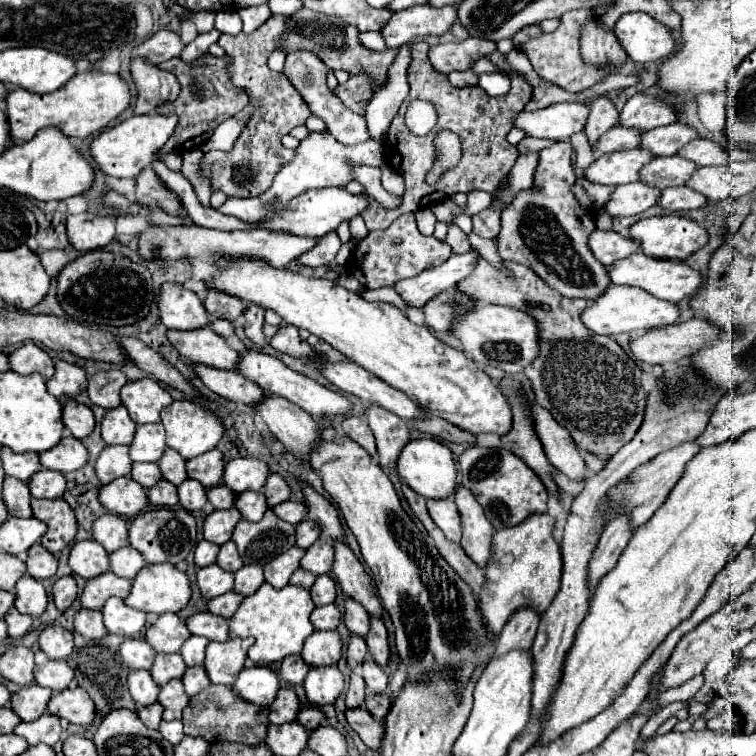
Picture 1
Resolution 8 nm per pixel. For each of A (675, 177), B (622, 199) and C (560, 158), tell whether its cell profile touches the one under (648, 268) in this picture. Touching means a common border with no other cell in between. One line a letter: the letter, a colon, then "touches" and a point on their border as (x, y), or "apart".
A: apart
B: apart
C: touches (608, 275)

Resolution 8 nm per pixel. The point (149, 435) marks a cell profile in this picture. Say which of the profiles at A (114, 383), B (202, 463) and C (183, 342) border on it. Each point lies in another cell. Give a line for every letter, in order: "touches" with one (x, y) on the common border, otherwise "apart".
A: apart
B: apart
C: apart

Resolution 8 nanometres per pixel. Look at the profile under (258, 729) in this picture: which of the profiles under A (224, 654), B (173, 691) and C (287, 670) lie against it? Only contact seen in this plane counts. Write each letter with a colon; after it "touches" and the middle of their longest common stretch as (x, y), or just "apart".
A: touches (221, 684)
B: touches (185, 707)
C: apart

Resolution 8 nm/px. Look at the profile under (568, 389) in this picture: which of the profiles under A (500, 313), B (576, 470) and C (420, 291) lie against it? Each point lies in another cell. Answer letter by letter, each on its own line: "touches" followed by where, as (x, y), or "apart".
A: touches (526, 313)
B: touches (560, 425)
C: touches (471, 273)

